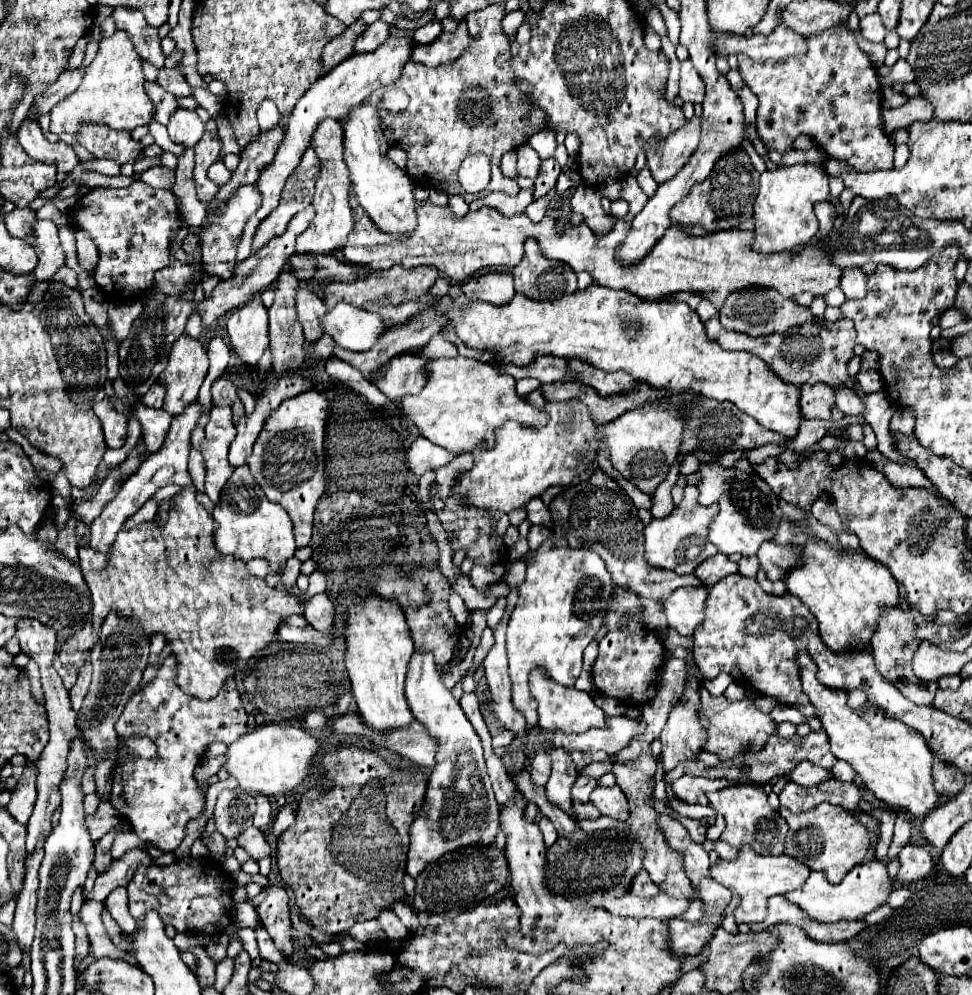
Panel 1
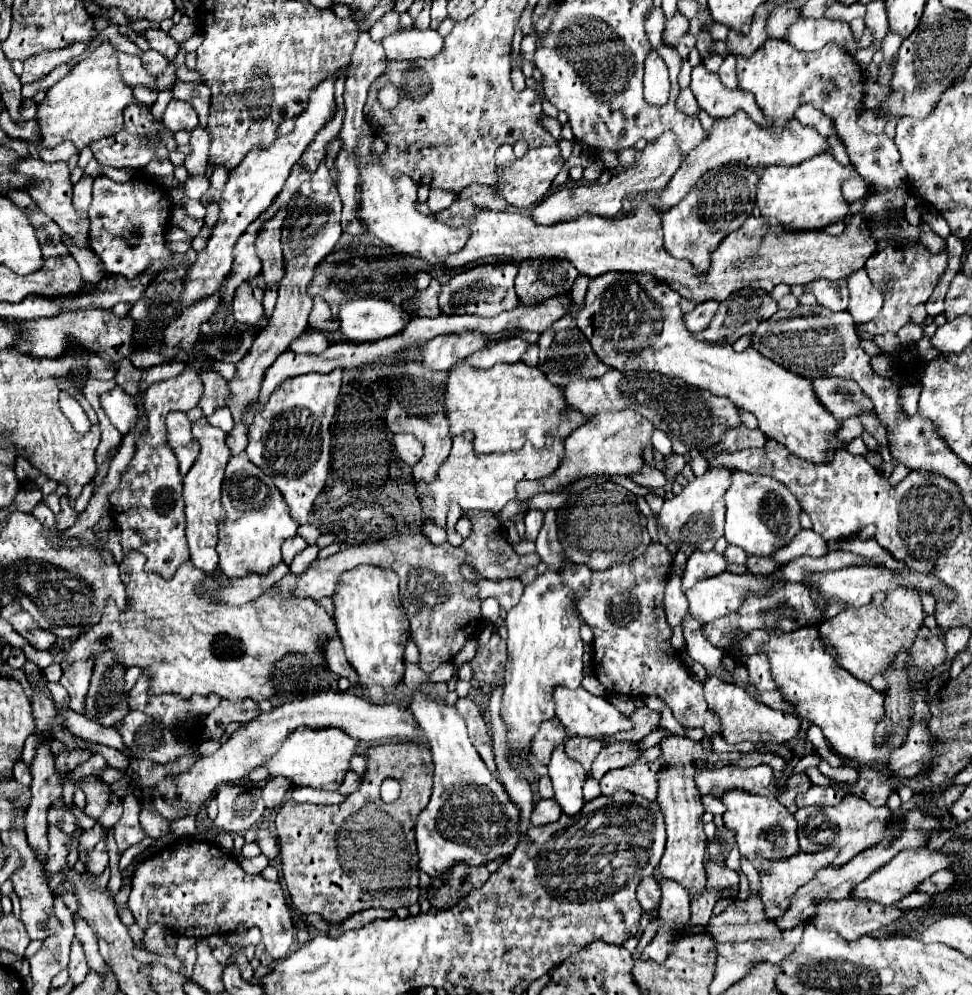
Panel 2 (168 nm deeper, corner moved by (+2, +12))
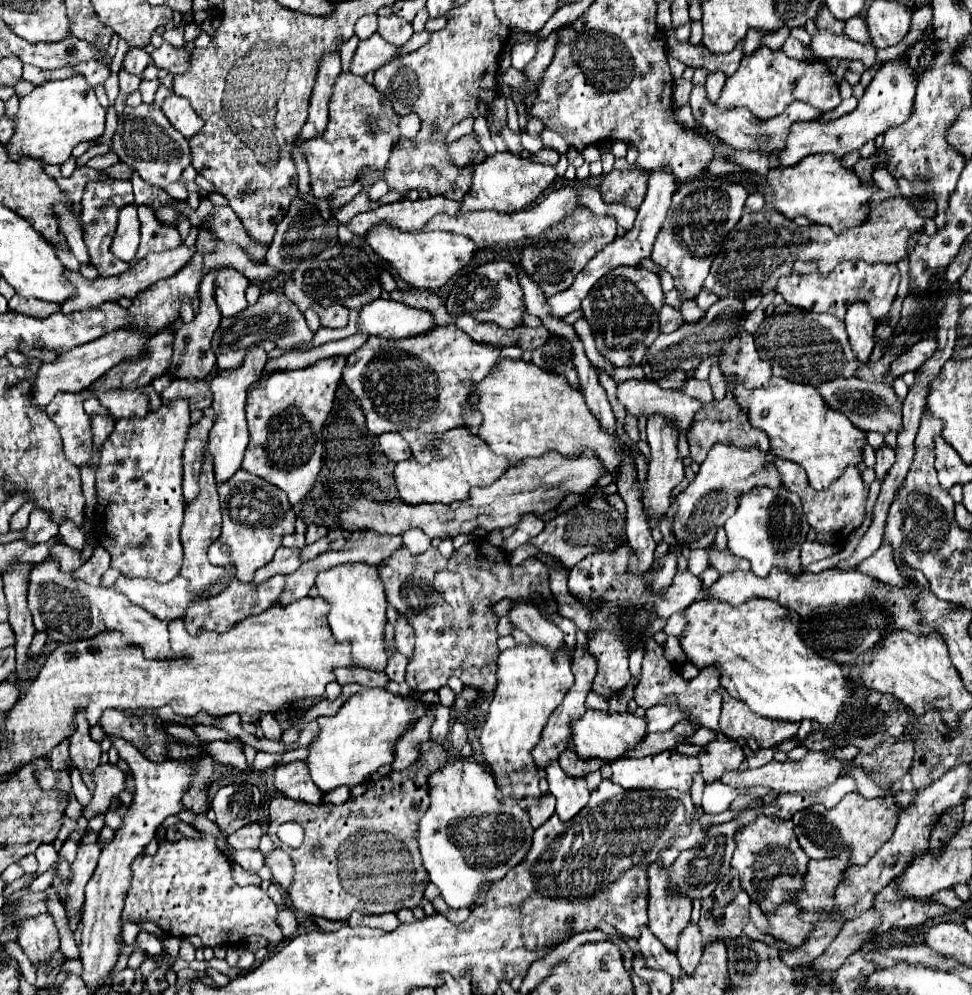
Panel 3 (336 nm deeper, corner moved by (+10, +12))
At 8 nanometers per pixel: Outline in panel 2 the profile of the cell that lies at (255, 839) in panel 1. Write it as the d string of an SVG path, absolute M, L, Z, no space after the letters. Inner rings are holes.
M259 829L259 831L257 831L257 845L261 847L263 855L265 855L269 861L273 861L273 859L277 859L277 857L279 857L277 839L275 839L275 835L273 835L269 829L267 829L267 831L263 831L263 829Z

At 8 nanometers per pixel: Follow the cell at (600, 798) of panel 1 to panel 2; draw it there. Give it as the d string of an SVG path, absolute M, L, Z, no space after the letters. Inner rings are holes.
M661 759L655 761L635 761L627 767L613 769L603 775L601 791L613 793L615 789L625 789L641 795L649 801L657 799L657 773L661 771Z

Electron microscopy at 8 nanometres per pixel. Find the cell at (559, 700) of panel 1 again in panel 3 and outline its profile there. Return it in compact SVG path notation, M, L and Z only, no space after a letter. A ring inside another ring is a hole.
M587 709L579 719L571 721L571 743L579 757L599 757L603 761L613 761L625 753L625 749L633 747L637 741L645 737L645 719L633 717L631 713L609 713Z

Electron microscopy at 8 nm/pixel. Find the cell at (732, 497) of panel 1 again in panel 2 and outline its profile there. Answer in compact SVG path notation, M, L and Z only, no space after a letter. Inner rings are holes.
M735 469L731 475L731 489L727 491L727 521L725 521L725 539L731 545L741 547L749 555L771 557L781 545L789 543L799 531L799 501L773 477L753 475Z

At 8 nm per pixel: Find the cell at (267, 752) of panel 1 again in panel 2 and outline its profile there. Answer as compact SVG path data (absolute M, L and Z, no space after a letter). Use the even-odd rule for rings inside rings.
M333 727L333 729L297 729L287 737L283 747L273 755L267 763L265 769L269 769L271 775L285 775L293 779L297 787L313 787L313 789L337 789L345 775L351 771L351 757L355 755L359 741L349 737L345 731Z

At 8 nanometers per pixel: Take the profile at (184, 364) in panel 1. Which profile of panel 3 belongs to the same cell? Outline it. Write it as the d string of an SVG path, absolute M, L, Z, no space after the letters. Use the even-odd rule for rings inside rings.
M173 399L157 411L149 411L143 419L121 419L113 433L101 445L97 467L97 525L99 543L111 553L111 567L127 577L151 577L167 583L179 575L183 549L179 529L183 525L185 499L181 493L181 451L185 445L185 429L189 421L189 401Z

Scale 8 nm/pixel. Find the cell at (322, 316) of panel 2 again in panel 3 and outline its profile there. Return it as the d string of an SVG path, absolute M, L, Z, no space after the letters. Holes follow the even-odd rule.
M311 305L311 311L315 311L319 315L321 327L331 327L331 329L339 329L345 327L349 321L349 309L343 305L331 305L331 307L321 307L321 305Z

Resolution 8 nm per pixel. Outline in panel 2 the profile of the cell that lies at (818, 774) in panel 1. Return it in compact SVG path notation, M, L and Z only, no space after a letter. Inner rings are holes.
M671 735L669 739L665 739L661 743L661 757L665 761L669 761L669 767L665 771L661 771L659 775L659 797L657 803L661 807L661 811L665 813L665 825L667 825L667 845L665 845L665 853L663 859L657 867L659 875L663 879L673 879L677 883L681 883L691 899L693 893L701 893L701 889L705 889L705 869L703 869L703 855L705 855L705 845L707 845L707 837L703 833L703 803L701 803L701 793L693 781L693 773L697 773L697 769L701 769L699 765L705 765L705 769L717 769L717 767L725 767L725 765L733 765L736 767L751 767L751 765L759 765L759 763L767 763L773 769L777 769L777 773L787 769L787 761L781 759L779 755L761 755L761 753L749 753L749 755L740 755L739 753L724 752L721 755L717 753L707 753L703 751L701 743L695 743L687 737L681 735Z

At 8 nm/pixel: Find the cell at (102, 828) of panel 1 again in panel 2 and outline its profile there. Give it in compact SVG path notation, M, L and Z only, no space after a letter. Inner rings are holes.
M111 801L111 805L105 809L105 813L99 817L99 823L105 827L105 829L111 829L115 827L115 823L121 819L121 813L123 813L123 807L115 801Z

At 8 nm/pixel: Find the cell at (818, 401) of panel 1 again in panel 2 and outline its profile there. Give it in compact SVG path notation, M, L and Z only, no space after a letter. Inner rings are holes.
M819 377L813 381L813 389L825 409L837 419L849 419L861 413L875 413L873 403L855 381L837 377Z

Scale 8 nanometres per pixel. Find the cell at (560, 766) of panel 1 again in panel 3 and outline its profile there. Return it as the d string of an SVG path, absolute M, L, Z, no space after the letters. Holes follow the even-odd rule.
M551 761L545 767L547 781L549 781L549 793L557 799L557 815L561 821L569 821L575 817L589 799L589 789L583 777L571 777L563 773L557 761Z

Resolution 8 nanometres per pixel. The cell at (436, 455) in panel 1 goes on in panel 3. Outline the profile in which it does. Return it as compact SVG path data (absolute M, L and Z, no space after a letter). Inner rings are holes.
M383 433L383 435L379 435L379 447L395 463L407 461L411 457L409 443L399 433Z

